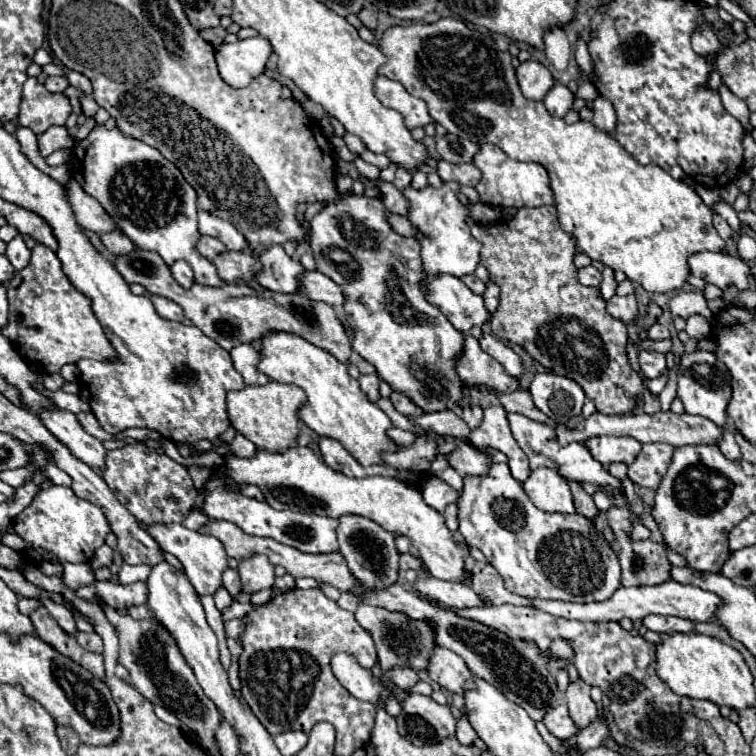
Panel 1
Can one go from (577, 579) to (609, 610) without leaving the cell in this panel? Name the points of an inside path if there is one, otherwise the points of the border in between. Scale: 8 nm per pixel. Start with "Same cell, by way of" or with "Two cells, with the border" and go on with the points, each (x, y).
Two cells, with the border (533, 599), (589, 604), (609, 600), (621, 586)

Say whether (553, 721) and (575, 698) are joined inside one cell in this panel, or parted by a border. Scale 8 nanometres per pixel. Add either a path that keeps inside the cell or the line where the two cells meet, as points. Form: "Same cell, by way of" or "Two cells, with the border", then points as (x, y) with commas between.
Two cells, with the border (563, 701), (567, 704), (570, 716), (574, 719), (574, 722), (576, 722), (577, 727), (580, 727), (581, 729)

